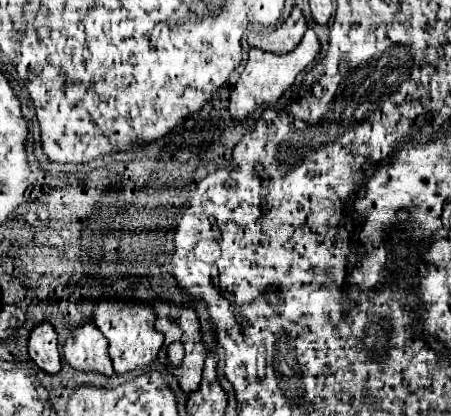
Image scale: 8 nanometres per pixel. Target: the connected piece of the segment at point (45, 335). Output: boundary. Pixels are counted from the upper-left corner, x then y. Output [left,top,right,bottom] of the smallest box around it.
[28,322,62,374]

